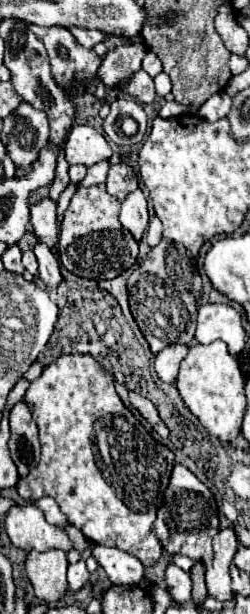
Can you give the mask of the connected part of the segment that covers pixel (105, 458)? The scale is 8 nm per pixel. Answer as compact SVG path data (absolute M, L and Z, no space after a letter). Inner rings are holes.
M64 354L46 366L40 378L32 380L24 402L30 406L32 418L40 428L42 458L38 466L28 472L28 476L18 478L18 496L28 502L36 502L42 496L52 496L66 514L68 522L82 530L88 540L102 546L116 546L136 556L144 566L154 566L162 554L162 544L156 538L152 524L156 520L156 510L164 500L164 490L174 468L174 454L164 444L156 442L140 420L136 420L134 414L122 404L114 390L114 376L88 354Z

